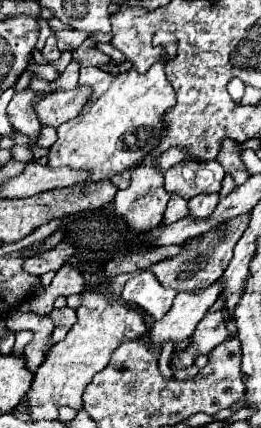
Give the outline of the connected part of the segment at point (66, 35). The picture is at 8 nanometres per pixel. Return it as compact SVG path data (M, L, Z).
M63 29L63 31L53 31L55 39L57 39L57 47L59 51L75 51L89 35L75 31L75 29Z

